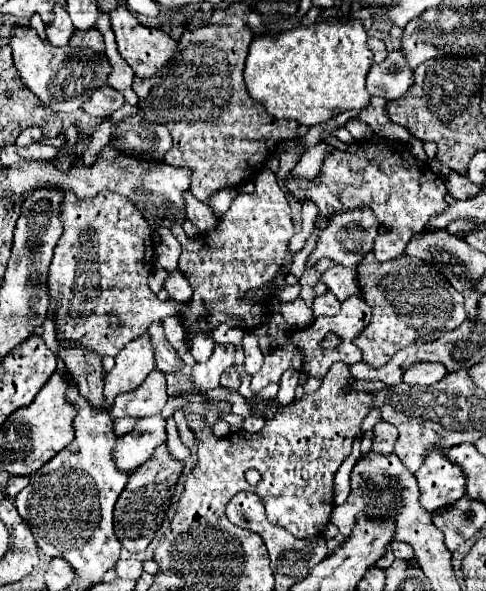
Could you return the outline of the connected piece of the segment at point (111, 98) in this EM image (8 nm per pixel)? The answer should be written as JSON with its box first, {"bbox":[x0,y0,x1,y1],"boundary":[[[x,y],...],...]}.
{"bbox":[81,84,123,118],"boundary":[[[109,84],[99,86],[97,90],[93,90],[91,98],[85,100],[81,104],[81,108],[89,114],[89,116],[97,116],[97,118],[105,118],[111,116],[117,108],[123,106],[123,94],[117,92],[115,88],[111,88]]]}

